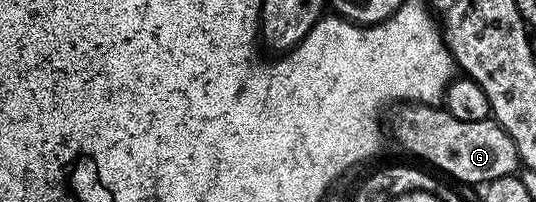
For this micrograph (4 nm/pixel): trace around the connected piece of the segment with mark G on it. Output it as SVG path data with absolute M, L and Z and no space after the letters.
M402 103L394 106L388 115L388 130L389 127L393 130L403 150L418 155L422 164L430 163L425 164L430 168L438 167L433 169L442 176L450 175L445 177L457 183L484 185L495 181L495 177L507 177L518 170L515 141L491 117L483 121L459 121L444 106L428 103Z

